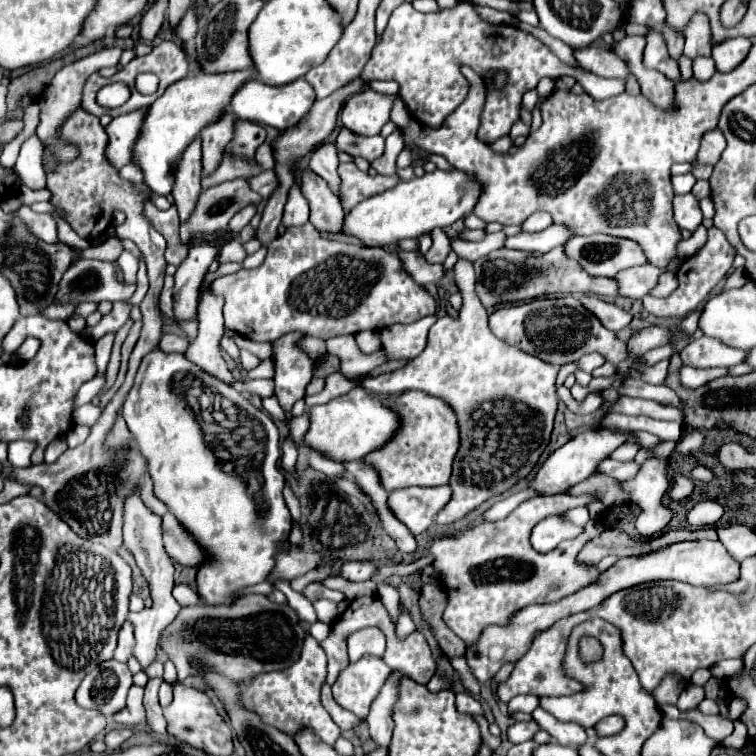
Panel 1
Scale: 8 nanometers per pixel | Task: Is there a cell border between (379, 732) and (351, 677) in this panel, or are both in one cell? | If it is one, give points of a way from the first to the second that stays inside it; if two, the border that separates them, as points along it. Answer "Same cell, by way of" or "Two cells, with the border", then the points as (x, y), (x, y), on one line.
Two cells, with the border (365, 719), (368, 717), (371, 705), (380, 695), (382, 688), (389, 680), (389, 677), (393, 675), (394, 670)

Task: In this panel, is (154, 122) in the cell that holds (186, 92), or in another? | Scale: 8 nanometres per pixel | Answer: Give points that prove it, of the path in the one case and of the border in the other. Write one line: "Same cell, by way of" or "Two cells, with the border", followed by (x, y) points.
Same cell, by way of (153, 120)

